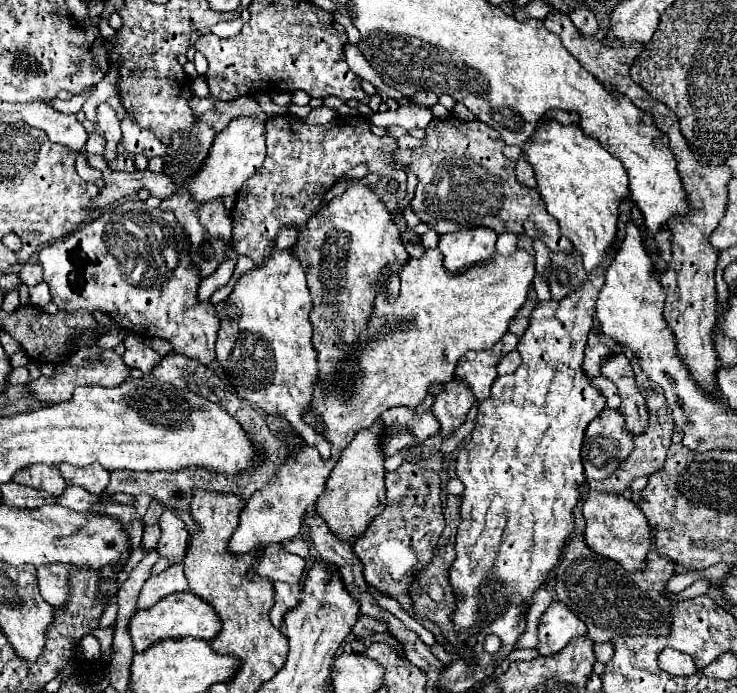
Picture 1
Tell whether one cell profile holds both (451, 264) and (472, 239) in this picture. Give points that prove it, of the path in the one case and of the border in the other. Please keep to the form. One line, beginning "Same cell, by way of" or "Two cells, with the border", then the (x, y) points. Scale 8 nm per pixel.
Same cell, by way of (458, 249)

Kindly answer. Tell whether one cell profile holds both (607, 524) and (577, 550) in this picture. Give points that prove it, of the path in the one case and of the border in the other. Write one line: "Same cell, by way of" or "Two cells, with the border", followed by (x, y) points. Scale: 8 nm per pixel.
Two cells, with the border (584, 531), (586, 544), (594, 552), (618, 562), (618, 564), (621, 564), (629, 571), (644, 569), (647, 553), (652, 551)

